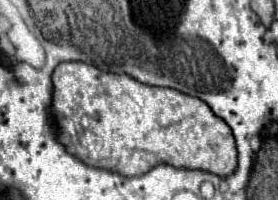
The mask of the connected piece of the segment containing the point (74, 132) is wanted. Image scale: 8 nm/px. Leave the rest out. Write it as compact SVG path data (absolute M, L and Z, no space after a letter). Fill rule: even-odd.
M65 61L55 67L53 99L49 117L59 129L63 147L83 163L99 169L111 169L125 177L149 173L155 165L171 165L175 169L203 169L217 177L229 177L237 169L237 145L231 127L217 117L199 97L179 93L169 87L151 87L127 77L125 73L107 73L83 61Z

